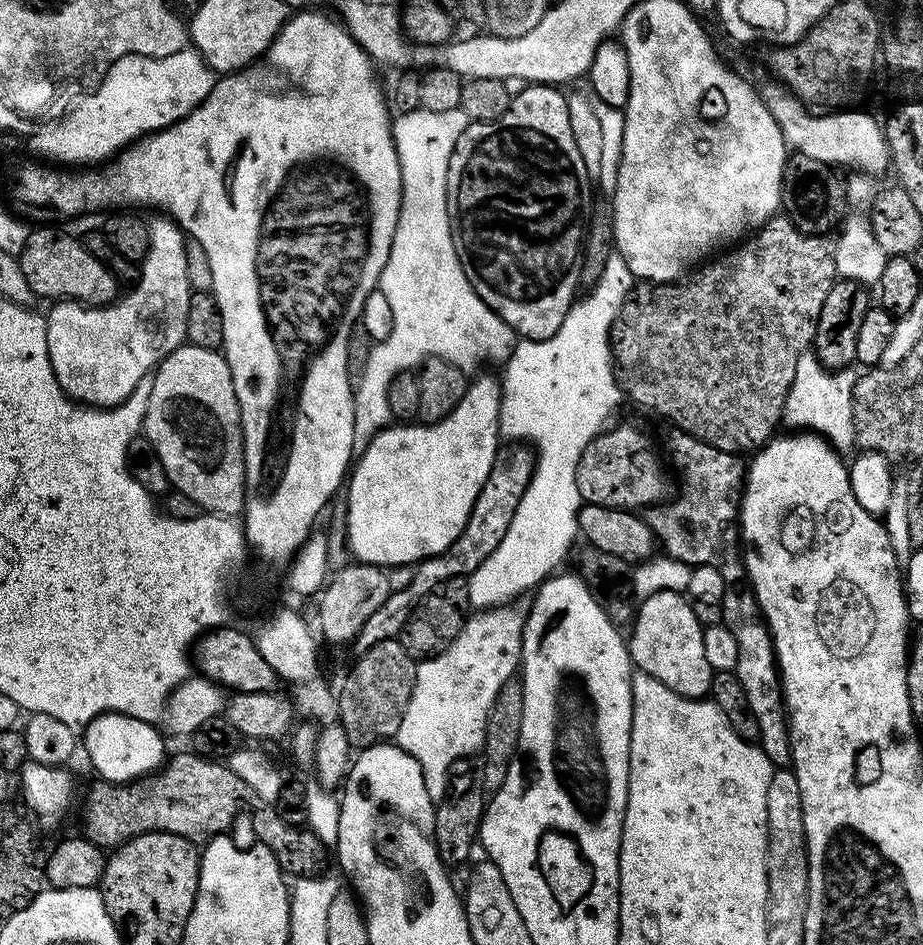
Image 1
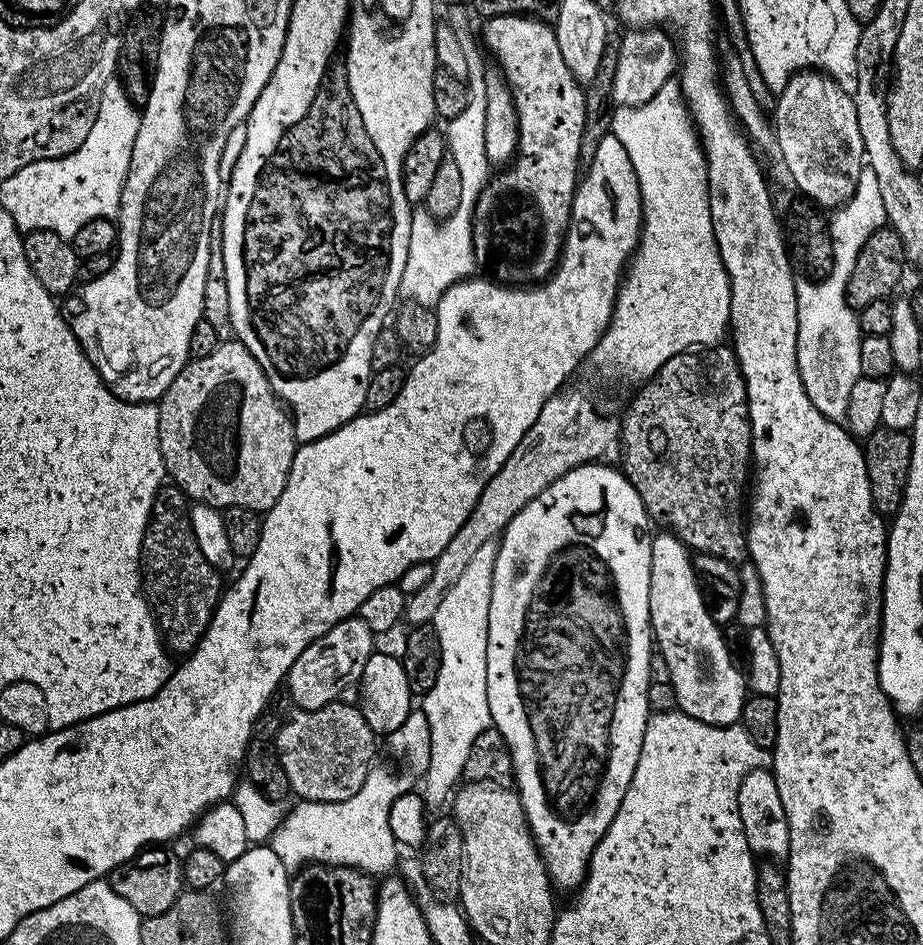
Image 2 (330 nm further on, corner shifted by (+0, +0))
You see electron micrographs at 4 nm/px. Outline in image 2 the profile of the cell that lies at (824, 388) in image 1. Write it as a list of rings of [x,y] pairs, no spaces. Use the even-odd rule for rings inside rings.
[[[864,166],[858,174],[857,188],[853,196],[844,204],[836,208],[830,216],[832,230],[832,269],[828,275],[820,279],[800,278],[796,282],[796,301],[798,302],[798,370],[802,378],[802,386],[806,386],[806,394],[810,394],[810,402],[818,406],[818,410],[827,420],[837,422],[847,421],[848,407],[850,406],[850,390],[854,390],[854,382],[861,378],[858,366],[858,346],[862,339],[860,322],[857,313],[848,305],[848,283],[850,270],[854,270],[854,262],[858,258],[858,250],[874,234],[886,224],[886,209],[882,204],[881,191],[878,190],[878,181],[874,170]]]

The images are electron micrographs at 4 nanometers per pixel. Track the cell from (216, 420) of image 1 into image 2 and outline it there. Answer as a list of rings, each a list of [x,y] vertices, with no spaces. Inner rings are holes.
[[[233,338],[221,342],[213,352],[206,354],[206,358],[189,359],[184,369],[174,378],[174,382],[170,382],[170,386],[160,395],[158,407],[160,409],[158,438],[164,459],[164,471],[170,477],[171,483],[184,491],[184,495],[188,497],[189,501],[208,504],[211,508],[221,510],[242,506],[246,510],[254,510],[263,514],[272,509],[274,502],[278,502],[278,498],[282,498],[282,490],[286,490],[286,482],[290,478],[290,466],[294,462],[294,454],[298,447],[296,425],[292,423],[289,409],[285,407],[276,391],[270,386],[262,366],[258,366],[254,354],[250,354],[250,350],[246,350],[246,346],[239,340]]]

